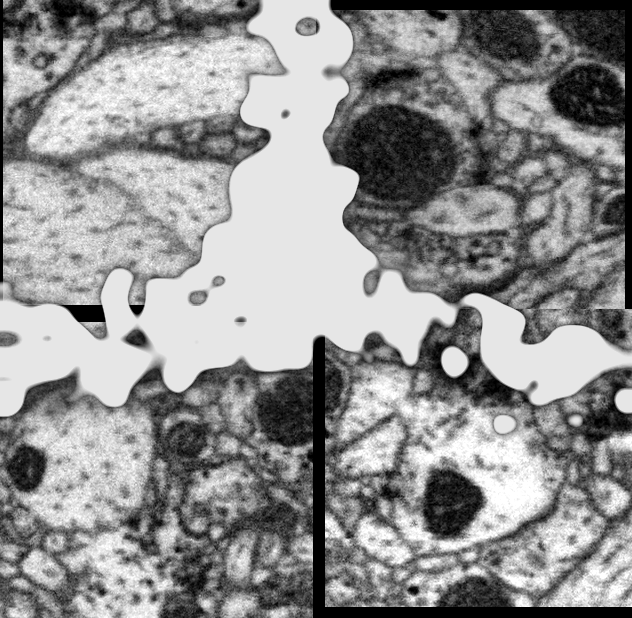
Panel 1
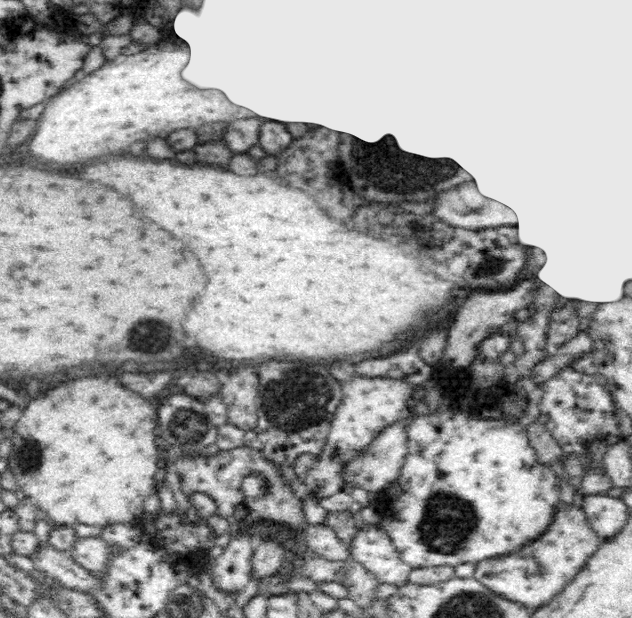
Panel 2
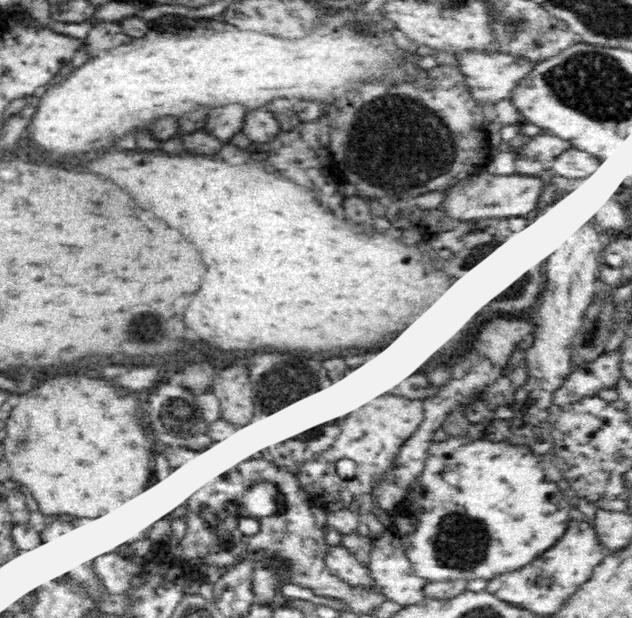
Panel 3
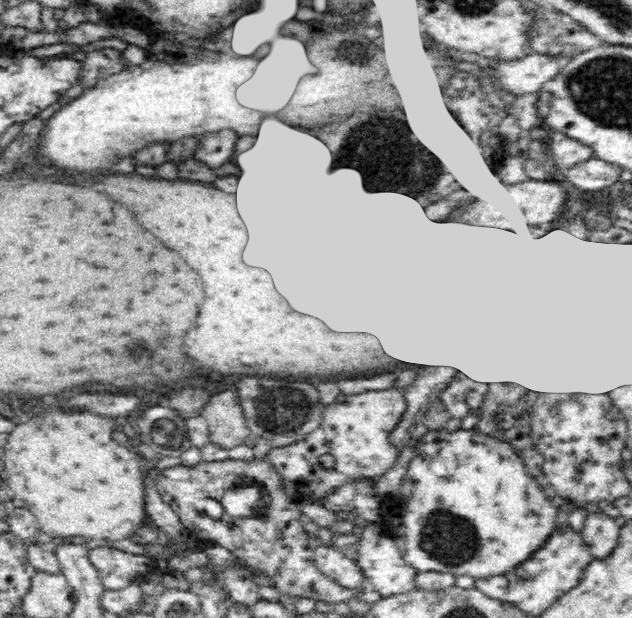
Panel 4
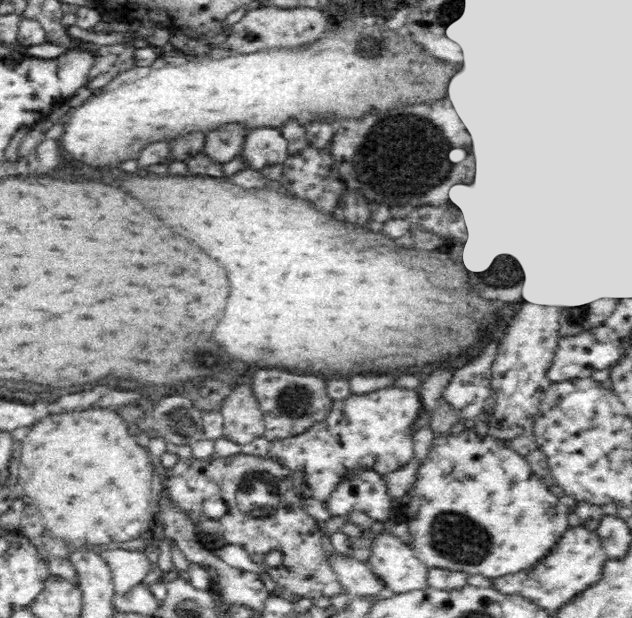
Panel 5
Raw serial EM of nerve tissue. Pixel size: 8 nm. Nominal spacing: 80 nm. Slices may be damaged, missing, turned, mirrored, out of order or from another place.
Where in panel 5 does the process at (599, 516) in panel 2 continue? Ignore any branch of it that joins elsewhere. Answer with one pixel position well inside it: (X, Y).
(613, 530)

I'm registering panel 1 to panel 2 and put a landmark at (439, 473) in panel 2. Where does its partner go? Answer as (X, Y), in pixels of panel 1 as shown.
(447, 462)

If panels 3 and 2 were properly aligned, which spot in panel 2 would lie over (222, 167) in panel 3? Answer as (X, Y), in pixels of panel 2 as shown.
(233, 182)

